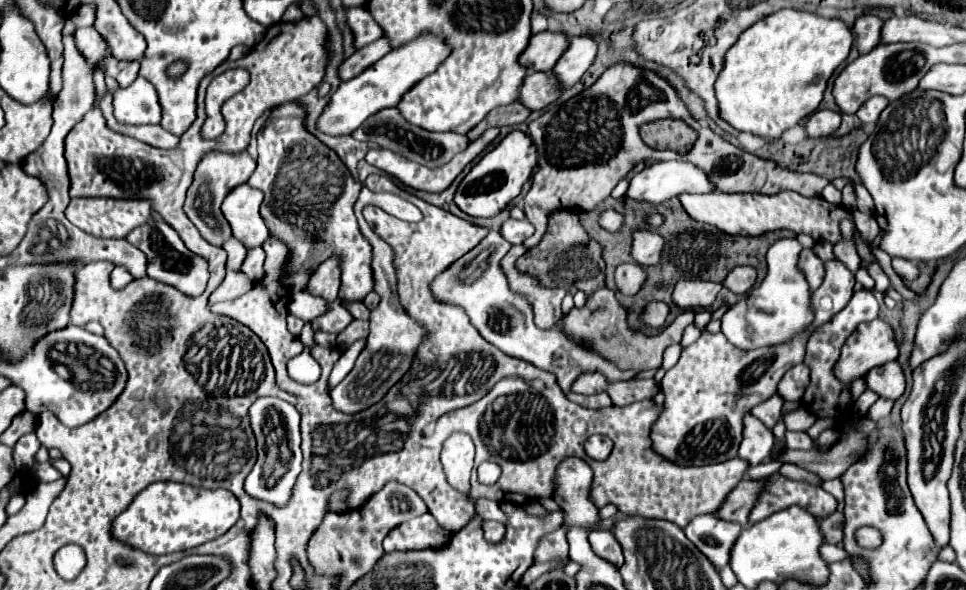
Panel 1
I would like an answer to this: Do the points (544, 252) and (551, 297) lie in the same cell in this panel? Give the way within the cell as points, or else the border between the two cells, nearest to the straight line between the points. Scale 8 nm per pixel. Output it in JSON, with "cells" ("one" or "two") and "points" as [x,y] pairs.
{"cells":"two","points":[[527,249],[527,252],[516,262],[516,268],[522,274],[531,276],[533,279],[536,279],[537,283],[541,284],[541,287],[568,289]]}

